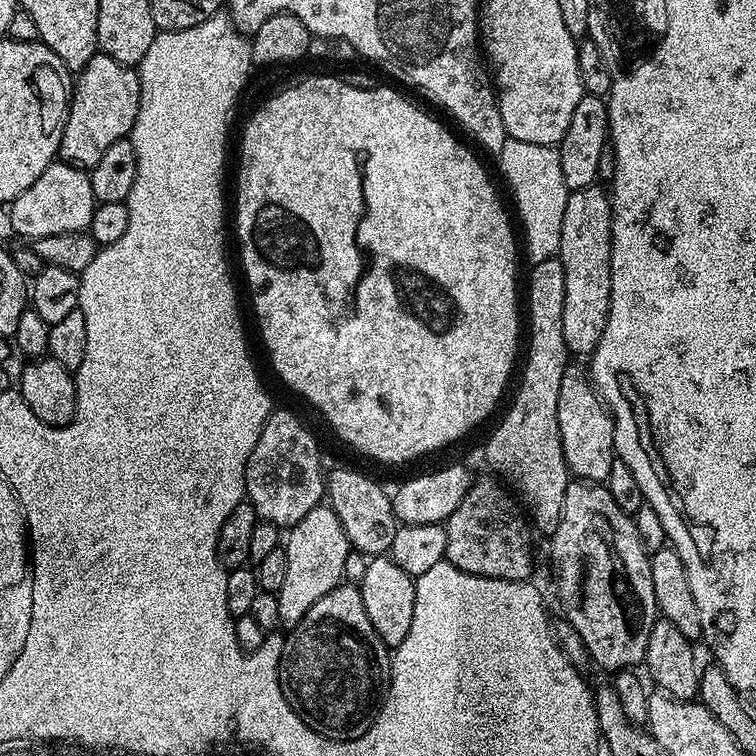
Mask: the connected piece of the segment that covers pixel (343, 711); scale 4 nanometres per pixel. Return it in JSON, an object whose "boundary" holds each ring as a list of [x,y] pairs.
{"boundary":[[[342,582],[306,610],[306,618],[284,636],[278,675],[286,702],[290,702],[294,714],[298,714],[310,730],[331,740],[353,740],[370,730],[392,680],[392,657],[382,638],[378,638],[378,630],[370,626],[357,585]]]}

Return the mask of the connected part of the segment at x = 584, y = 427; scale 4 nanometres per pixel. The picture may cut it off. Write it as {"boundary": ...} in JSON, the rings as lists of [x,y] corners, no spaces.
{"boundary":[[[569,362],[562,374],[562,382],[558,385],[558,430],[562,438],[562,454],[566,458],[569,473],[577,480],[607,481],[611,464],[618,458],[616,439],[614,438],[614,422],[612,414],[596,390],[590,379],[590,372],[580,362]]]}

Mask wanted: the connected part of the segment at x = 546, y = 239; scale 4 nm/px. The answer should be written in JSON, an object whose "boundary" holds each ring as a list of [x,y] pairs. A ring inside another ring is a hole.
{"boundary":[[[509,139],[498,154],[500,172],[512,191],[512,200],[516,203],[516,212],[520,215],[520,224],[524,227],[522,244],[528,247],[529,261],[537,264],[551,260],[559,253],[562,242],[562,214],[566,214],[566,202],[569,189],[566,178],[562,178],[560,153],[551,144],[518,142]]]}

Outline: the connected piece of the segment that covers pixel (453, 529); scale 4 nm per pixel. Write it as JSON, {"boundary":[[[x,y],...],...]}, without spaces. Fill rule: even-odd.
{"boundary":[[[473,479],[466,498],[458,502],[458,510],[454,510],[444,524],[444,559],[466,574],[499,580],[528,580],[532,572],[533,536],[529,521],[513,493],[499,479],[491,479]]]}

